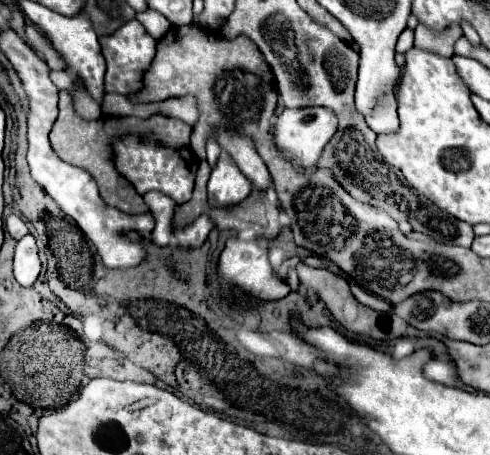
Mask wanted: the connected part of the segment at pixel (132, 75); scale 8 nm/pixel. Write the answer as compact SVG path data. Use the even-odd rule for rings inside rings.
M132 19L130 23L122 25L114 35L110 37L102 37L100 39L102 49L104 49L104 57L108 63L108 71L106 71L106 91L114 91L120 95L130 95L134 91L140 89L142 83L142 75L144 71L150 67L150 61L156 53L156 41L152 41L152 37L146 33L146 29Z

